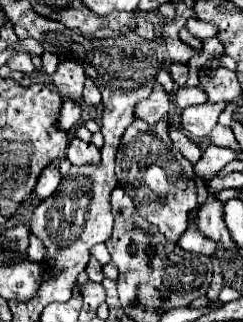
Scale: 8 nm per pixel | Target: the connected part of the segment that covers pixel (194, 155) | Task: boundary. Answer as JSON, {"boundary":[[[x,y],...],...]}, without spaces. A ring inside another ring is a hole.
{"boundary":[[[173,125],[169,127],[171,129],[171,141],[173,141],[173,145],[195,165],[199,159],[201,159],[201,155],[203,155],[203,151],[185,135],[185,133],[181,133],[179,129],[175,129]]]}

